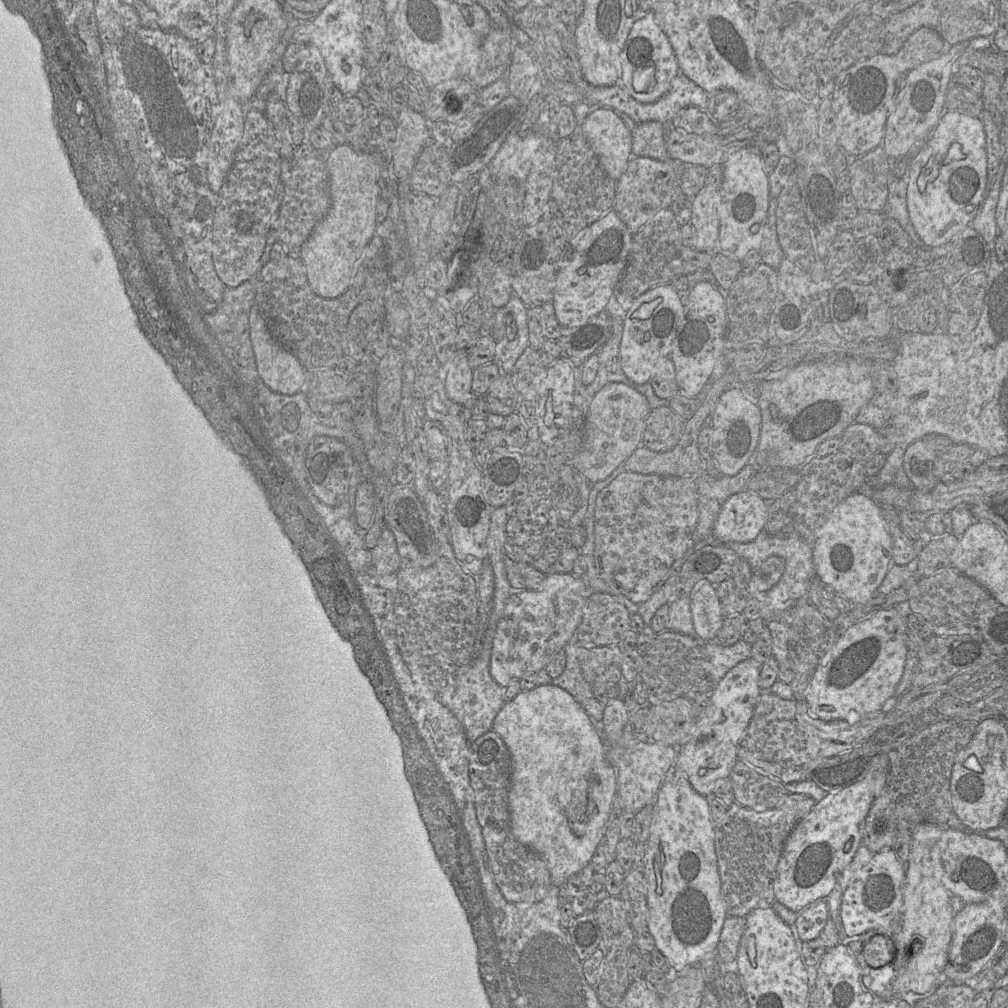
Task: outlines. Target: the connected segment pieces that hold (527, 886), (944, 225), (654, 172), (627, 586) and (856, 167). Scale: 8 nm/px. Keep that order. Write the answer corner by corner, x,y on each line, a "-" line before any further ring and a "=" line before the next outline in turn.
494,730
470,743
469,775
474,790
477,819
482,827
498,887
511,902
540,901
552,886
550,872
542,858
519,842
512,833
508,809
511,755
503,739
=
948,111
926,139
923,148
911,159
908,170
907,209
910,221
924,247
950,245
977,215
988,186
986,134
980,117
=
632,157
629,160
625,172
617,181
613,210
626,224
633,236
660,210
671,209
673,212
678,212
681,207
688,205
684,204
686,198
681,192
680,167
681,164
673,160
658,161
649,157
=
749,462
733,476
712,478
707,473
695,476
671,477
622,471
597,496
595,503
594,564
599,576
630,601
641,604
666,579
672,565
700,542
706,541
722,504
731,495
746,489
749,479
759,469
=
880,145
872,151
851,158
847,168
850,193
859,211
883,212
889,192
889,158

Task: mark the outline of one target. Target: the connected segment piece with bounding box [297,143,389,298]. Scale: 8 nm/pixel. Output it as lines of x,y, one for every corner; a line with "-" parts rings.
349,143
334,145
326,153
326,165
330,180
330,207
297,255
305,266
312,291
323,298
337,298
351,285
362,262
365,248
376,235
378,201
380,198
389,200
389,191
384,188
384,180
381,178
381,170
386,167
379,151
357,152

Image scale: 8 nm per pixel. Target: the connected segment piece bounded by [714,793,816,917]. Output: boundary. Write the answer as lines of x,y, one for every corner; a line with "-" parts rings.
788,793
777,806
765,811
755,811
736,802
728,807
723,820
714,826
715,852
727,916
746,917
757,907
771,906
775,900
776,870
785,840
796,823
804,818
815,804
809,796

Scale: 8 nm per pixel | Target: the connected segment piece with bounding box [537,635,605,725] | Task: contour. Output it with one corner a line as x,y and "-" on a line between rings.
574,635
564,647
566,666
563,673
557,678
551,678
544,668
537,673
537,684
551,684
566,690
584,708
592,721
600,725
605,706
595,698
591,685
583,677
579,662
579,645
583,644
580,644

